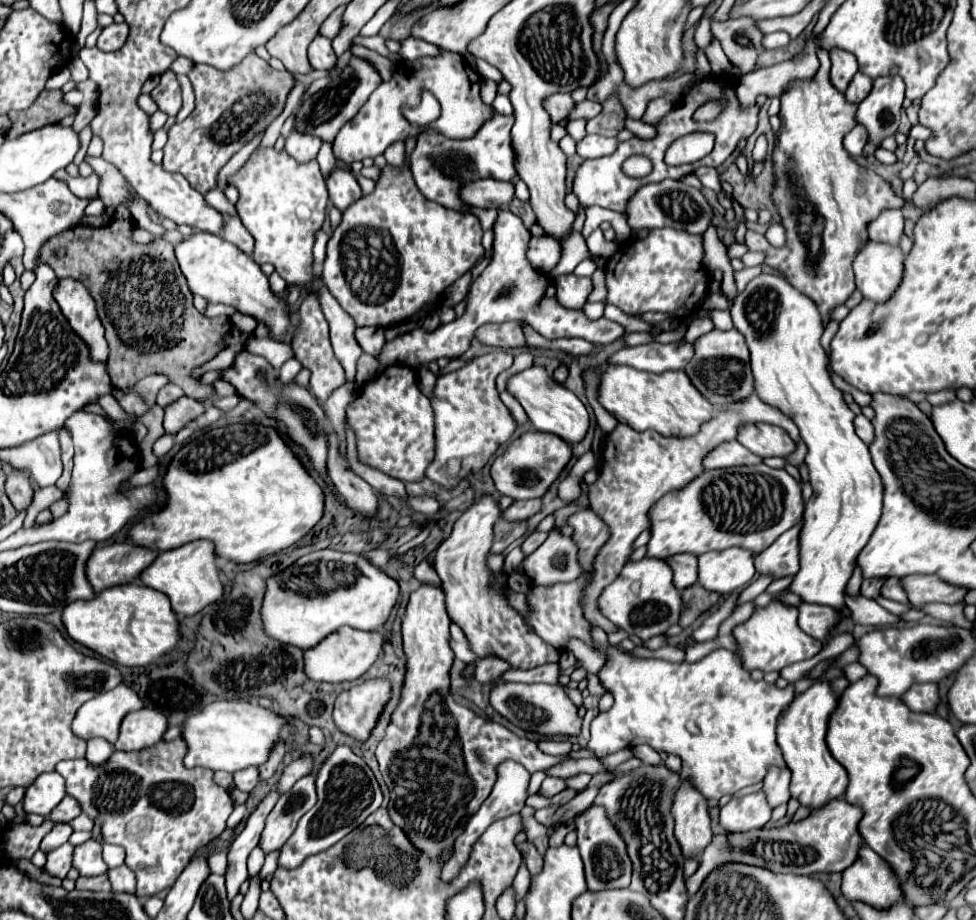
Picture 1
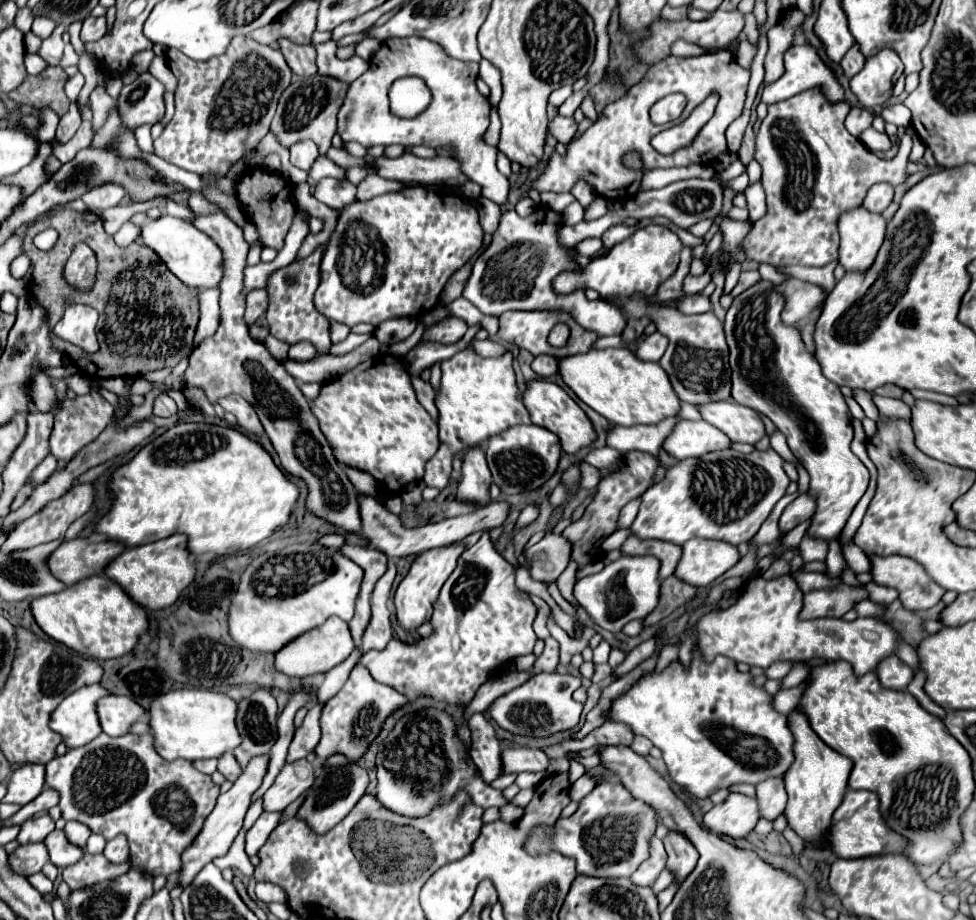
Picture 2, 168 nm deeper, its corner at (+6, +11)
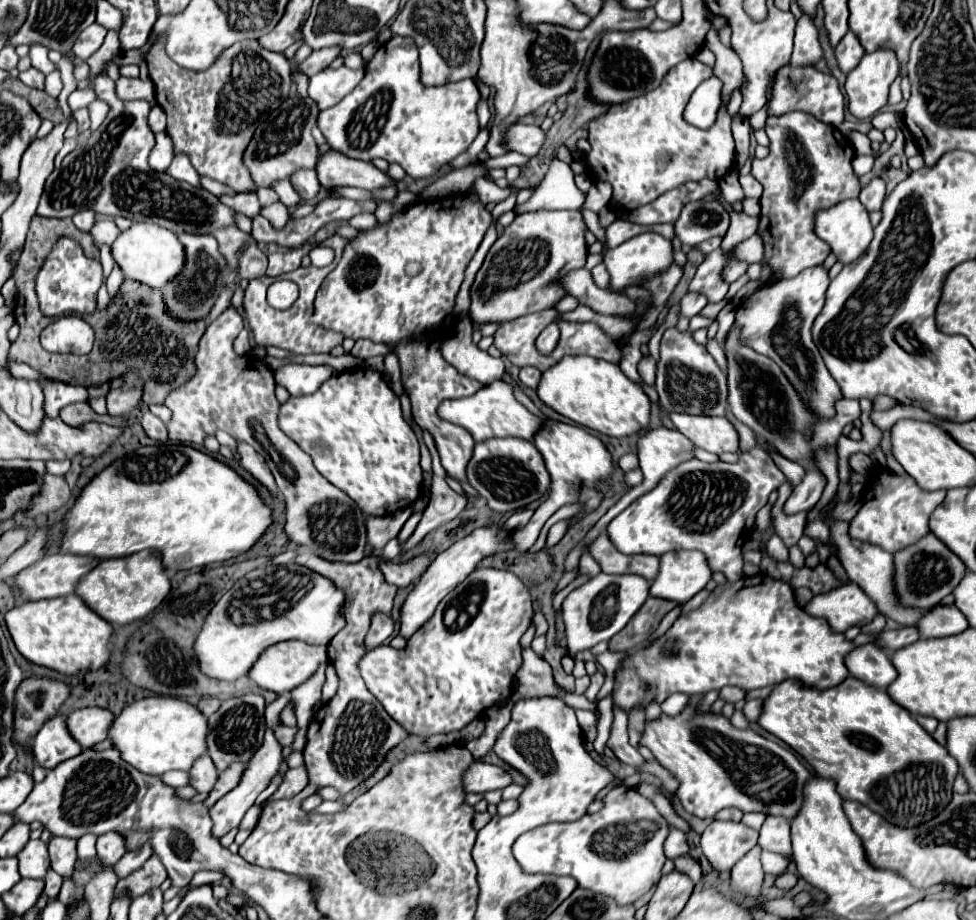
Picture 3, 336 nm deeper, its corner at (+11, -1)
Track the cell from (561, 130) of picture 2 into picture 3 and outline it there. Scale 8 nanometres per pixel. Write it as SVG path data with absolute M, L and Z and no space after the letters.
M515 124L511 126L511 134L505 138L505 146L513 152L535 156L543 142L547 138L547 132L541 126L529 126L529 124Z

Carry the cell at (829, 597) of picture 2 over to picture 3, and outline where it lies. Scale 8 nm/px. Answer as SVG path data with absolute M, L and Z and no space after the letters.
M845 584L825 594L817 594L803 608L809 616L821 616L833 632L845 632L851 626L869 624L879 612L875 602L855 584Z

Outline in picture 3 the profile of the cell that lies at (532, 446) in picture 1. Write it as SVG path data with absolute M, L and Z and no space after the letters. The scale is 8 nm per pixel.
M493 438L475 446L471 464L467 466L469 484L487 500L495 512L509 512L523 508L549 492L551 478L541 458L541 452L529 440Z

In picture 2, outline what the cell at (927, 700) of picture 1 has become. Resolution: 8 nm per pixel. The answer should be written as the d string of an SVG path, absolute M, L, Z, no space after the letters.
M898 656L884 658L884 662L880 662L880 670L876 674L878 674L880 684L890 690L904 690L908 686L908 682L914 678L914 670L908 664L904 664Z

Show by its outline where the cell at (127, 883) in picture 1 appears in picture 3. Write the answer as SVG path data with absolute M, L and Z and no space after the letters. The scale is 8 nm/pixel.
M103 834L103 838L97 840L97 854L103 866L113 866L125 854L123 838L119 838L119 834Z

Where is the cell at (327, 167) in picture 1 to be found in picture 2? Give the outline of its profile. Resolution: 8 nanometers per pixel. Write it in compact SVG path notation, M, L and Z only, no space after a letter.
M318 156L318 160L312 166L310 178L314 182L320 182L322 178L336 178L336 180L344 180L346 178L346 168L340 168L338 164L334 164L332 160L328 160L326 156Z

